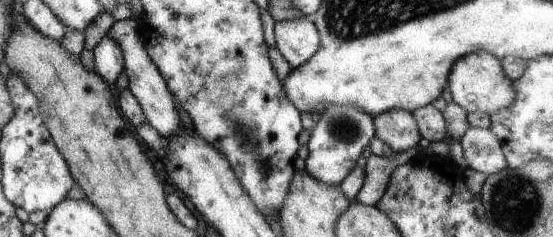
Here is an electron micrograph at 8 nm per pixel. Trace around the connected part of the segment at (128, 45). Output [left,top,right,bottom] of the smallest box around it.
[107,19,183,139]

